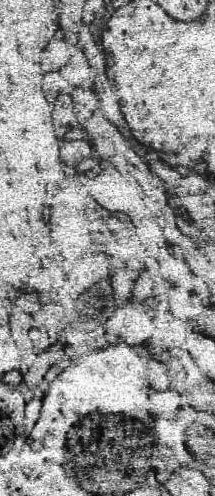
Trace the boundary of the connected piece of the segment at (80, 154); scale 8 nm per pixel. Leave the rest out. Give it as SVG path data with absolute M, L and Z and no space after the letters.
M86 137L60 141L60 159L68 167L76 167L76 163L90 155L90 143Z

